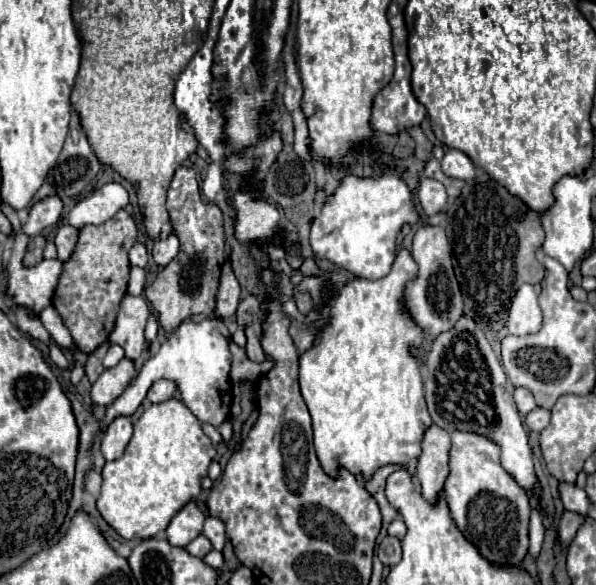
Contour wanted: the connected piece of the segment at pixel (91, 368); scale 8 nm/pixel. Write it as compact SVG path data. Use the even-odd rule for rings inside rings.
M104 342L102 346L98 346L90 356L88 356L88 362L86 362L86 366L84 366L84 370L86 370L86 376L88 376L88 380L94 384L96 382L96 378L102 374L102 370L104 370L104 366L102 366L102 360L104 360L104 356L106 356L106 352L108 352L108 342Z

